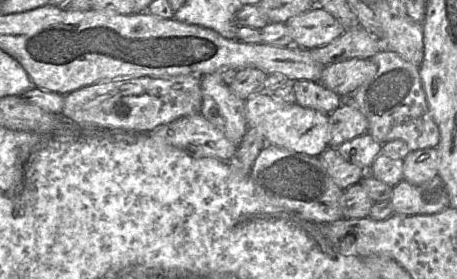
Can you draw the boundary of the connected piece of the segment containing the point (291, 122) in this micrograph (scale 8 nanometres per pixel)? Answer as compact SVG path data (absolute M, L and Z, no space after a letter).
M262 92L245 101L249 127L262 132L267 144L309 156L319 156L330 146L329 115L304 108L297 103L288 104L274 99L271 93Z

